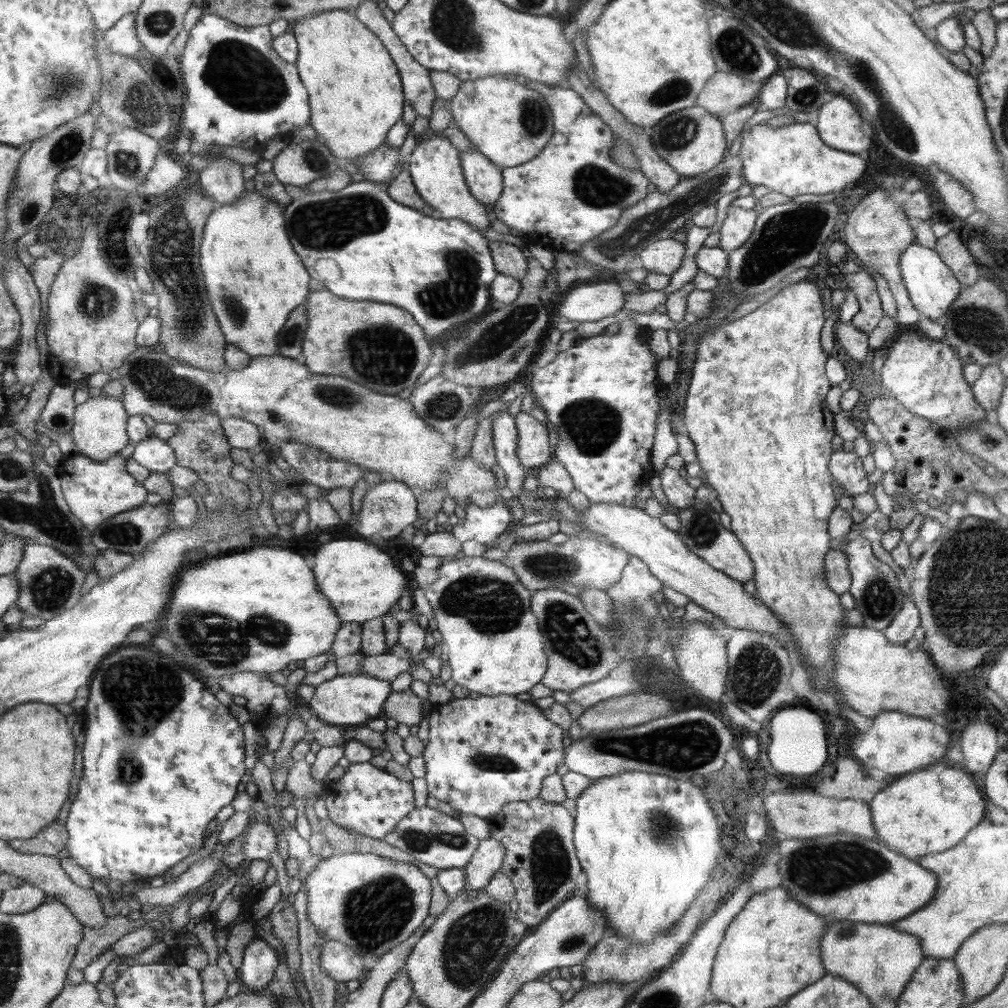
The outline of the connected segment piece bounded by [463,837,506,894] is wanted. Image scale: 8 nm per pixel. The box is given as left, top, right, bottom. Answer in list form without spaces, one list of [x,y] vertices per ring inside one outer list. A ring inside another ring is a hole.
[[[495,838],[480,840],[470,862],[463,868],[466,875],[464,889],[476,894],[481,888],[485,888],[492,877],[501,870],[505,854],[506,849]]]

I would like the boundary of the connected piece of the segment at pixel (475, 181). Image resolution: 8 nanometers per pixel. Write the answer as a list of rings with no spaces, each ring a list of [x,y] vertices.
[[[474,146],[460,153],[463,175],[468,190],[485,207],[496,204],[503,191],[503,176],[499,166],[490,162]]]

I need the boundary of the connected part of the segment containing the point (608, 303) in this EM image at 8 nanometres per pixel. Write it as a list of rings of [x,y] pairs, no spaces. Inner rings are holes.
[[[616,282],[578,286],[558,294],[558,310],[574,322],[596,322],[620,314],[626,300]]]

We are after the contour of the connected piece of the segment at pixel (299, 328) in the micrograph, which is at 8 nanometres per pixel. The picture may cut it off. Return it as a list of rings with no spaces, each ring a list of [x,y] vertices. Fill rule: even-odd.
[[[304,302],[297,306],[278,333],[278,355],[288,356],[299,363],[304,362],[305,358],[302,354],[302,340],[308,326],[306,305]]]

